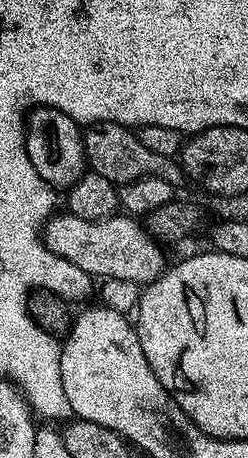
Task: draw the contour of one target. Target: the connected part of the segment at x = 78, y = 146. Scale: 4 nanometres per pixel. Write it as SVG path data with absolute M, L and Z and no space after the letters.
M34 106L29 111L25 119L25 147L29 157L29 165L35 168L35 172L48 186L56 188L58 191L68 191L70 186L87 173L87 163L85 160L85 139L82 127L74 118L59 112L50 106Z

